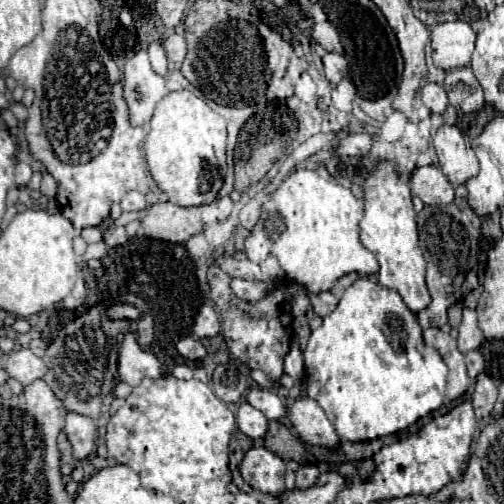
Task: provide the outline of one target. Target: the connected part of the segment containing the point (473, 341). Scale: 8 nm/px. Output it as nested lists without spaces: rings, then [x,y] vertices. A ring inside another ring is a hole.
[[[465,308],[463,310],[463,320],[461,320],[461,326],[459,326],[459,338],[457,338],[459,350],[463,354],[467,354],[469,350],[477,350],[483,340],[485,338],[483,338],[483,332],[481,332],[479,324],[477,324],[475,310]]]

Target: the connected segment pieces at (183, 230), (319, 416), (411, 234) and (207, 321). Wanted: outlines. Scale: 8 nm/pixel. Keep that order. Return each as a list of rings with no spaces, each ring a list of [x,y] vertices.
[[[171,202],[153,204],[141,218],[141,228],[145,230],[145,236],[153,240],[183,244],[203,230],[201,210],[197,206],[183,208]]]
[[[301,396],[295,400],[289,412],[289,420],[305,444],[323,448],[339,446],[339,436],[333,424],[327,420],[321,406],[309,396]]]
[[[379,162],[373,174],[363,182],[365,192],[365,218],[361,220],[361,242],[379,260],[379,282],[387,288],[397,290],[407,308],[417,312],[429,306],[429,290],[425,284],[425,258],[417,240],[415,210],[411,206],[411,190],[407,182],[399,178],[391,162]]]
[[[205,304],[195,318],[193,332],[199,338],[211,338],[211,336],[217,336],[219,330],[221,330],[221,322],[219,322],[219,316],[217,316],[213,304]]]

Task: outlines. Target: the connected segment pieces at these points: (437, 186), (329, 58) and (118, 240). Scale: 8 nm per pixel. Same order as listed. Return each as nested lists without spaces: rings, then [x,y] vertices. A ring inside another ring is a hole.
[[[421,166],[411,176],[411,190],[427,206],[445,206],[453,202],[453,186],[437,166]]]
[[[327,52],[323,56],[323,66],[325,66],[325,76],[331,84],[339,84],[341,78],[347,74],[347,62],[337,52]]]
[[[107,226],[105,228],[105,244],[109,248],[115,248],[115,246],[121,246],[127,242],[127,234],[125,234],[125,228],[123,226]]]

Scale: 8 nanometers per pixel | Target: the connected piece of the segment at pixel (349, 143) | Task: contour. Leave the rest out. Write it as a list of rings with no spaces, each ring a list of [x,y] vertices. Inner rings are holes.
[[[349,134],[345,140],[341,140],[337,152],[343,156],[369,156],[373,146],[371,134]]]

